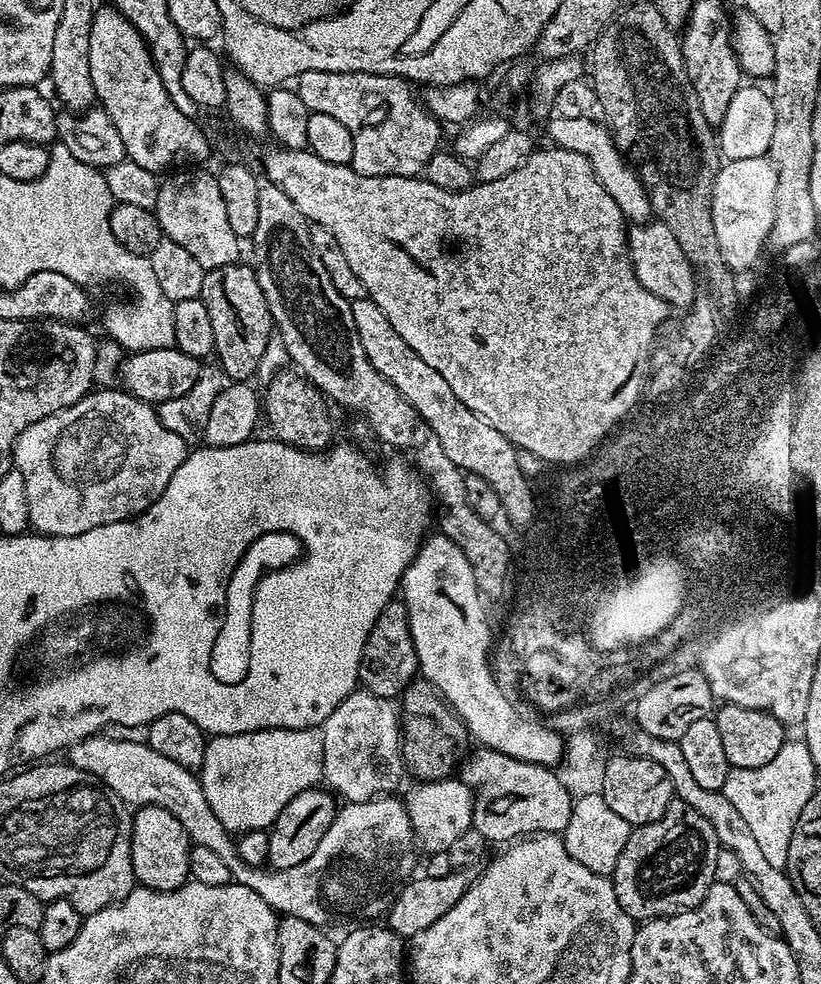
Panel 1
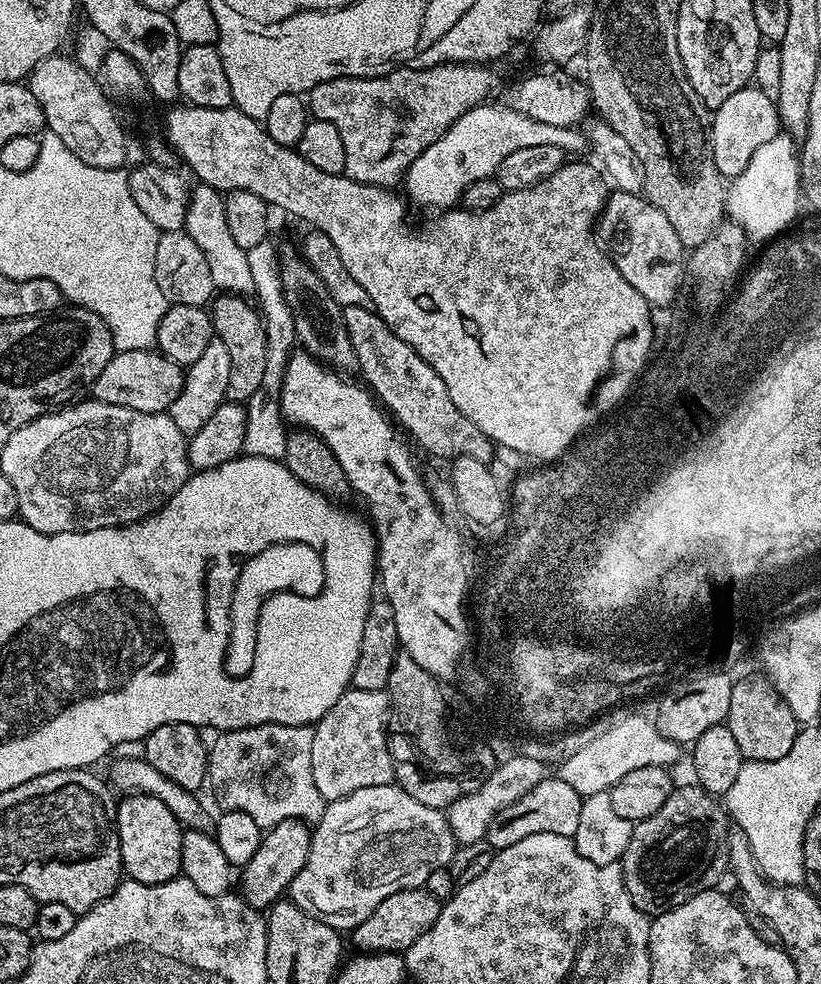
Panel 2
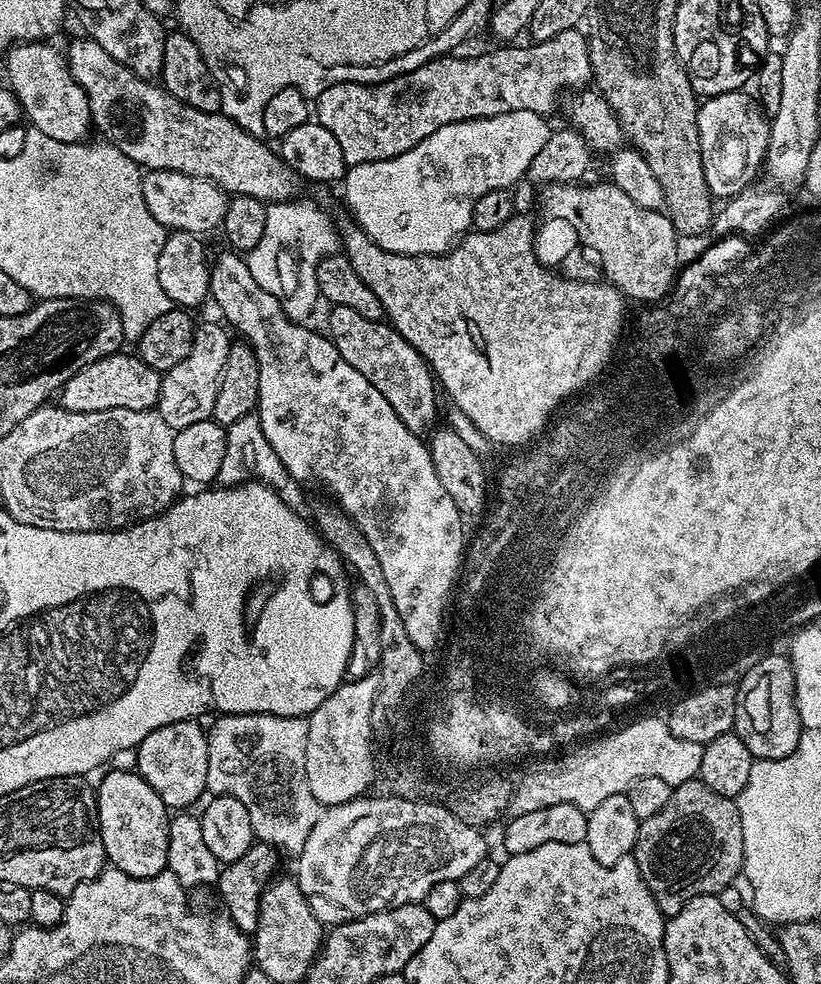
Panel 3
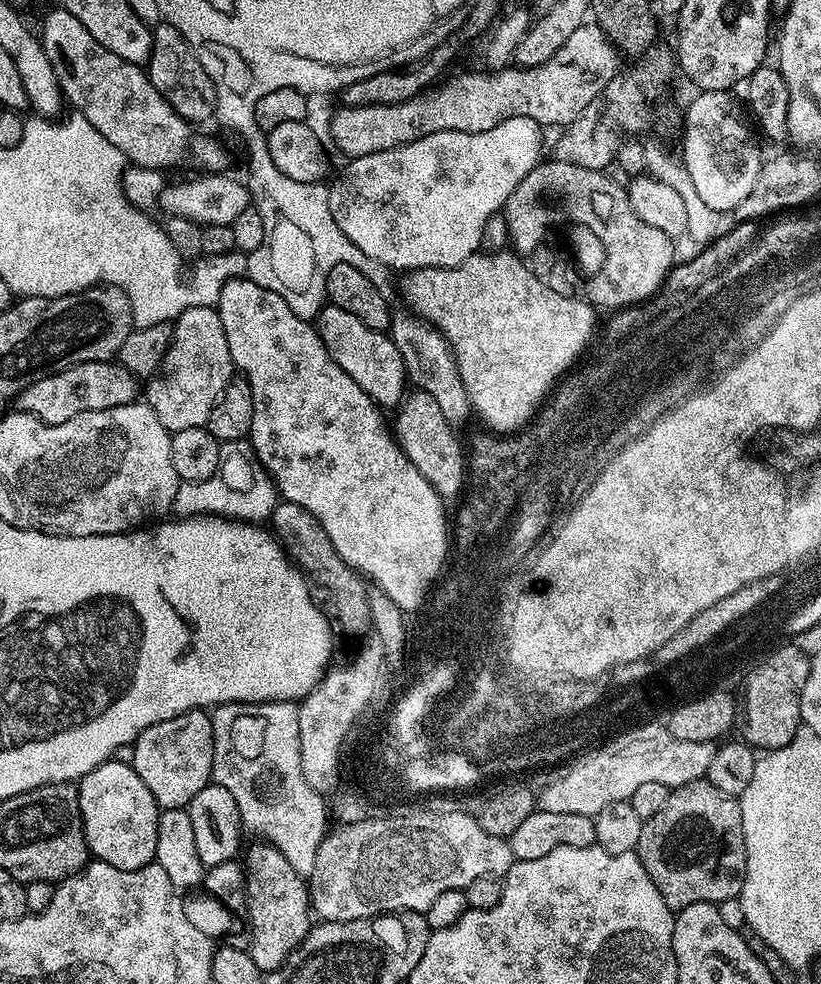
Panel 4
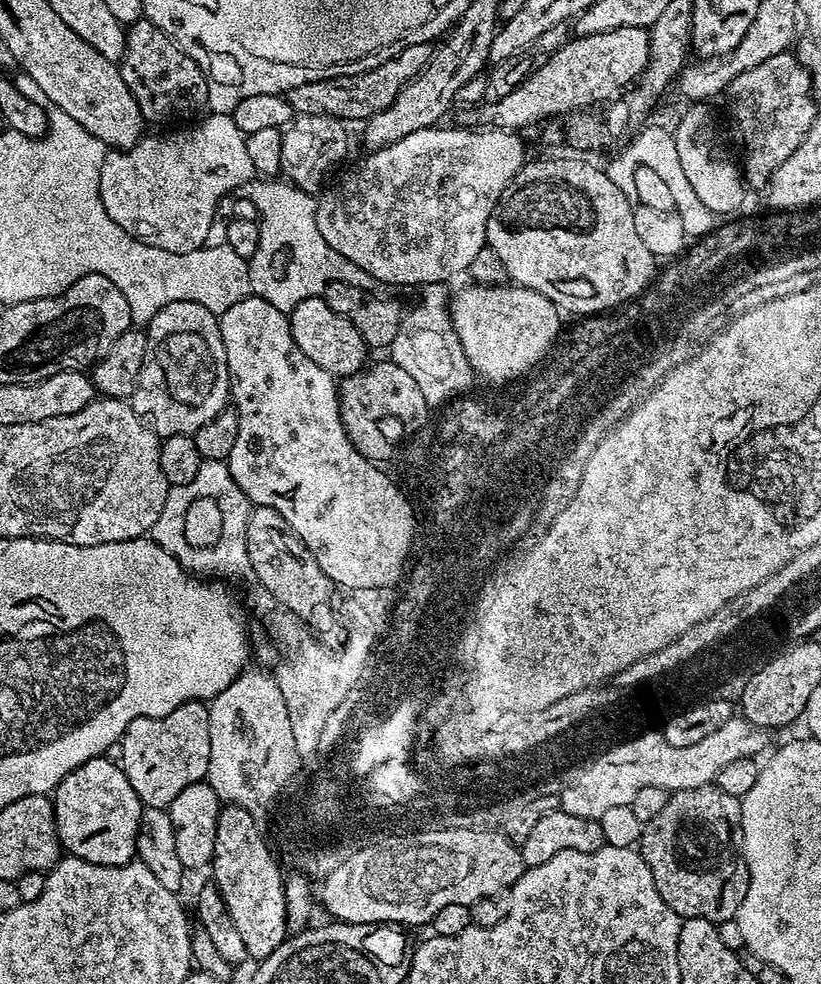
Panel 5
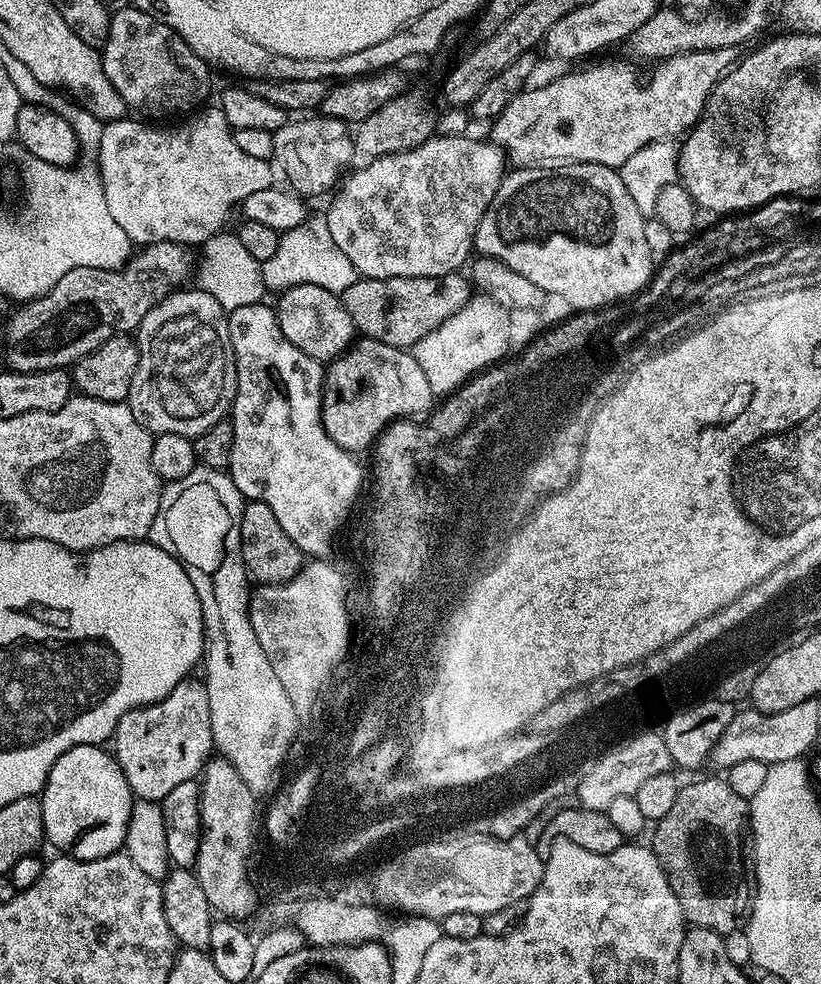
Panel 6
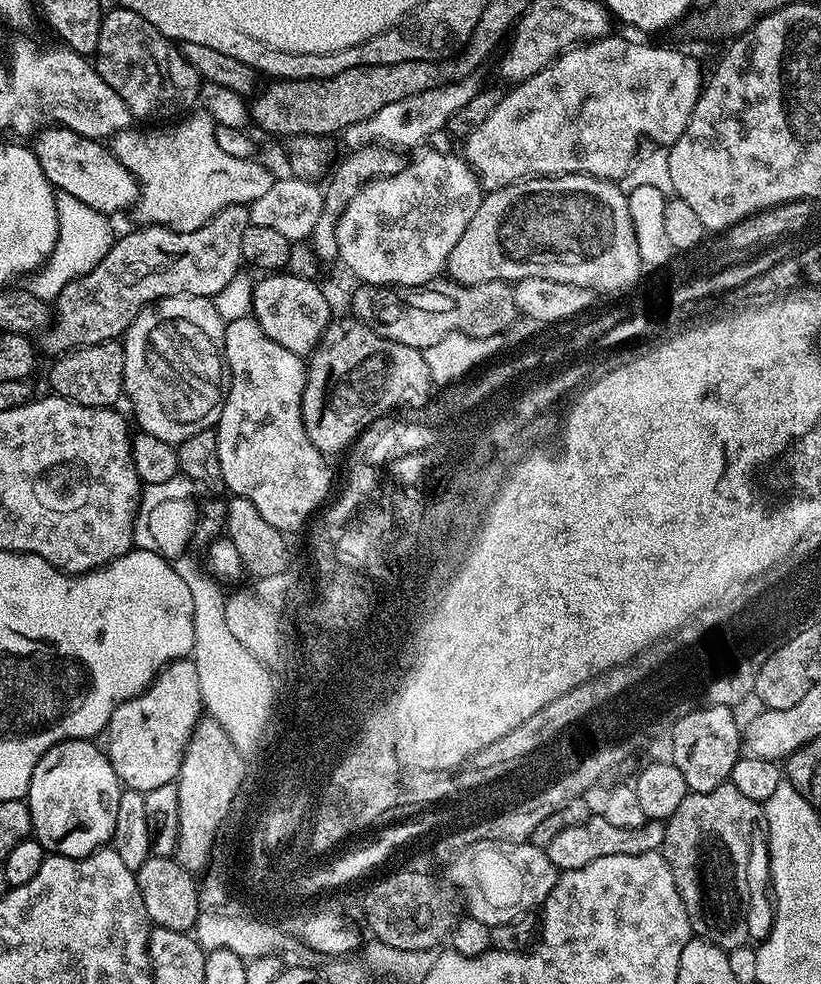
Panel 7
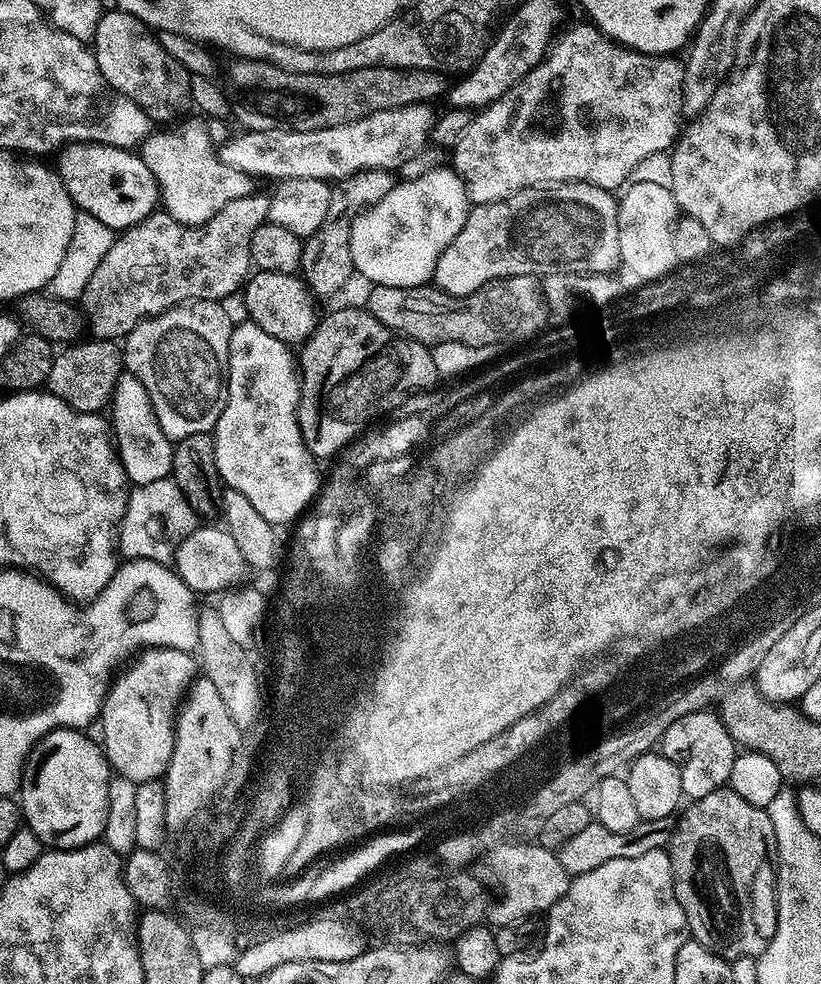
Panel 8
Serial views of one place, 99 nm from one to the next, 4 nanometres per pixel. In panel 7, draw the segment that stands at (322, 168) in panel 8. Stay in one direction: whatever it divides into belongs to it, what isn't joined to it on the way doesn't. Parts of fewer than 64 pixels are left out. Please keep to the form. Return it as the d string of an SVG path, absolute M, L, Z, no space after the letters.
M475 75L462 78L458 82L450 82L446 86L438 86L434 90L426 90L423 94L414 94L414 98L402 98L402 102L390 102L383 110L378 110L369 120L363 120L361 124L355 124L345 128L342 139L352 150L360 150L365 147L367 140L381 140L392 148L416 148L423 145L430 138L430 134L443 132L448 127L450 118L474 98L482 87L481 81L476 81Z

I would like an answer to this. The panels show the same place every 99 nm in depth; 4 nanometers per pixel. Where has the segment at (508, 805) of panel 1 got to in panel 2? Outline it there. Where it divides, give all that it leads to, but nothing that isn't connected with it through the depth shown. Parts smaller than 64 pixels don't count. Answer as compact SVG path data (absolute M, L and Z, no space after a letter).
M542 778L515 805L492 819L488 827L487 842L493 850L506 846L514 846L514 842L522 842L522 838L530 838L530 834L562 834L575 837L578 830L578 814L582 814L582 797L559 778Z

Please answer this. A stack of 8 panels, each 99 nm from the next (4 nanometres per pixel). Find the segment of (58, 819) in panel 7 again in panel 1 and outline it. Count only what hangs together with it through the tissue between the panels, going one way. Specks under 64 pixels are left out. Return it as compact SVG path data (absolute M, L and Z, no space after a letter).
M153 804L135 809L132 818L132 865L137 885L152 888L156 892L172 892L189 883L188 863L192 844L186 830L170 810L162 810Z

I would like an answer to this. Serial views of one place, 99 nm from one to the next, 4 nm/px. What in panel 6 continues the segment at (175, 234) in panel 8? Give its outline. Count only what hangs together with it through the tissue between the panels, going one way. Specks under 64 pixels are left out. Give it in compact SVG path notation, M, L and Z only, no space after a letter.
M158 242L141 247L119 270L78 266L78 270L70 270L70 274L62 274L62 278L54 282L46 296L21 303L17 307L20 309L9 318L8 329L4 332L4 356L8 359L7 367L13 372L67 369L86 354L98 350L98 346L102 346L102 342L109 340L117 330L124 334L135 333L142 318L146 318L151 308L159 300L165 300L170 293L177 291L185 283L183 280L187 276L189 279L194 268L194 260L192 264L192 256L188 252L191 251L183 244Z

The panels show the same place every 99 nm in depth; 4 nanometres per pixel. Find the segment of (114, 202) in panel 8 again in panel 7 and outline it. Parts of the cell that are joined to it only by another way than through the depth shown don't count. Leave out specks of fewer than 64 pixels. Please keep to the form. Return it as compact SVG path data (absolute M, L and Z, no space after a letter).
M44 126L35 133L30 147L48 183L60 192L77 196L91 204L94 210L105 214L131 209L135 205L138 195L136 179L101 141L86 138L69 128Z

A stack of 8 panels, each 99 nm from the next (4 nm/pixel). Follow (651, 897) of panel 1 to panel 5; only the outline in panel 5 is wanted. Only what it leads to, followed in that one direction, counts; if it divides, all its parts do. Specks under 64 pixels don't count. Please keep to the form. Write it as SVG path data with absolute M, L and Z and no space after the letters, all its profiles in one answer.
M715 783L669 795L666 807L645 824L638 851L654 874L662 902L684 920L735 919L750 886L744 857L741 797L726 794Z

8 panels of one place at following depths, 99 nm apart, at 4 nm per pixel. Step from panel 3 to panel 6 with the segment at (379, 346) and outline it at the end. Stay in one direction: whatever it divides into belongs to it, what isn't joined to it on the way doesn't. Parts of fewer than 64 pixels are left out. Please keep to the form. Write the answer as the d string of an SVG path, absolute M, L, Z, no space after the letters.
M298 285L279 293L280 301L274 304L276 322L282 334L302 354L321 362L331 362L347 351L354 340L350 314L346 314L339 295L322 286Z

